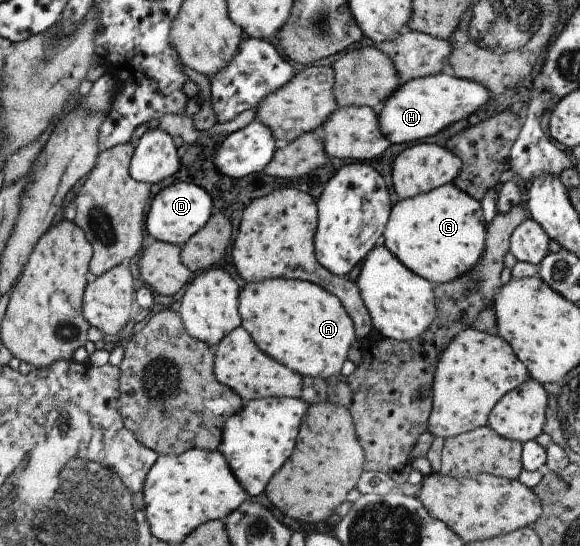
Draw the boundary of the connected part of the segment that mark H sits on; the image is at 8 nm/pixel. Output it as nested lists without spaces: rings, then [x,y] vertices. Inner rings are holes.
[[[447,70],[400,83],[376,113],[382,135],[390,143],[406,143],[432,135],[474,113],[488,99],[488,91],[472,80],[458,79]]]

